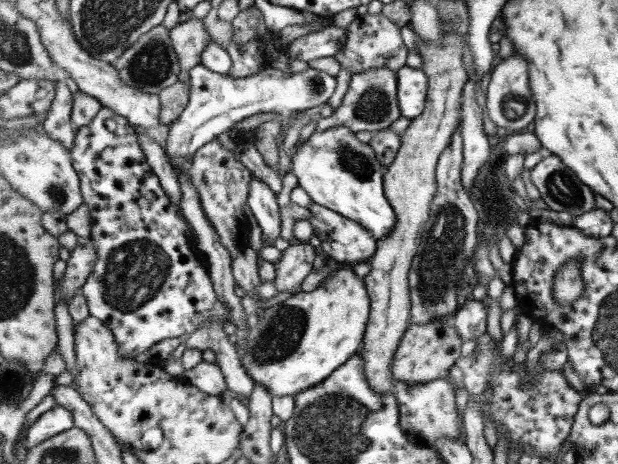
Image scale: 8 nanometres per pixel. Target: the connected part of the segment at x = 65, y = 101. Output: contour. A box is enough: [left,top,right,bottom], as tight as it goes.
[41,78,77,150]

